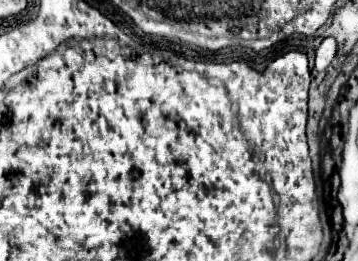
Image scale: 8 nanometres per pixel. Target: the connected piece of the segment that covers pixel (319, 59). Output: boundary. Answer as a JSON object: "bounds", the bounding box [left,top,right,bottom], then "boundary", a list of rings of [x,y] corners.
{"bounds":[315,38,337,72],"boundary":[[[325,38],[325,40],[319,44],[319,48],[315,50],[315,68],[317,68],[319,72],[325,70],[325,68],[333,62],[335,54],[337,54],[337,42],[335,42],[333,38]]]}

